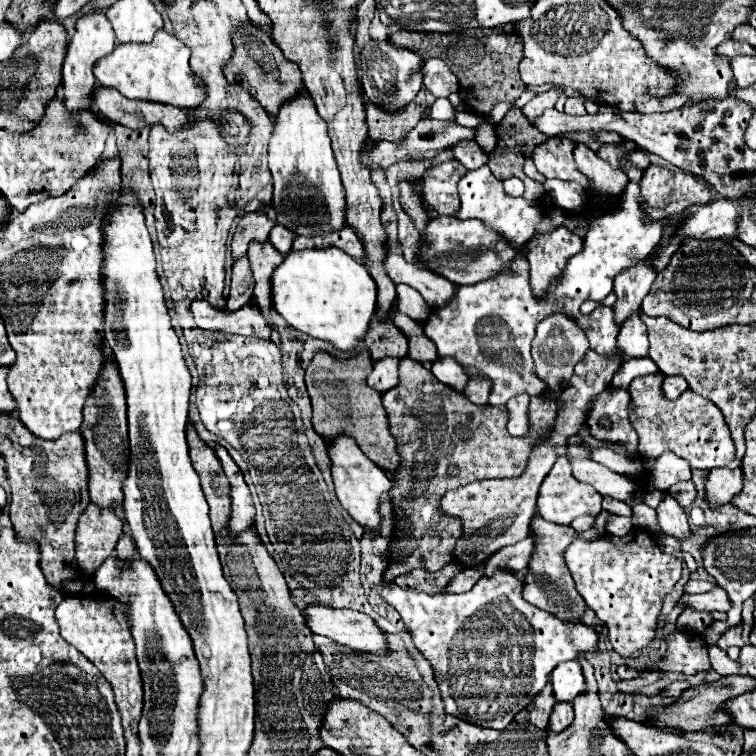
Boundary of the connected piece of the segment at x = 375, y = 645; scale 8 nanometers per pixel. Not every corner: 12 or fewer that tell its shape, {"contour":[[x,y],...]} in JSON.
{"contour":[[307,604],[313,634],[353,652],[385,654],[367,614]]}

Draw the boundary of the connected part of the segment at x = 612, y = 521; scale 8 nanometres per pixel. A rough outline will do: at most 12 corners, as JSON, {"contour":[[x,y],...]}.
{"contour":[[611,514],[607,532],[625,536],[633,528],[631,518]]}

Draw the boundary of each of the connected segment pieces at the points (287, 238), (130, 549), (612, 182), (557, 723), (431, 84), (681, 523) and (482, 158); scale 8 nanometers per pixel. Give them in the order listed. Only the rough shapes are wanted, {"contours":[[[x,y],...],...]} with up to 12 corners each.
{"contours":[[[275,224],[269,234],[281,254],[291,250],[293,234],[291,230]],[[121,536],[117,550],[119,556],[129,558],[135,544],[129,536]],[[587,144],[575,162],[591,180],[593,194],[623,194],[623,170],[599,160]],[[555,704],[549,720],[551,732],[573,722],[571,704]],[[443,60],[425,62],[425,88],[437,98],[457,92],[457,76]],[[669,492],[657,508],[661,532],[691,536],[688,516]],[[459,142],[455,160],[467,170],[481,168],[489,154],[477,142]]]}

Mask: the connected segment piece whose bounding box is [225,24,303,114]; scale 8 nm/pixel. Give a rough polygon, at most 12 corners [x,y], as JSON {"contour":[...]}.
{"contour":[[255,24],[235,34],[225,78],[267,112],[301,92],[297,64]]}

